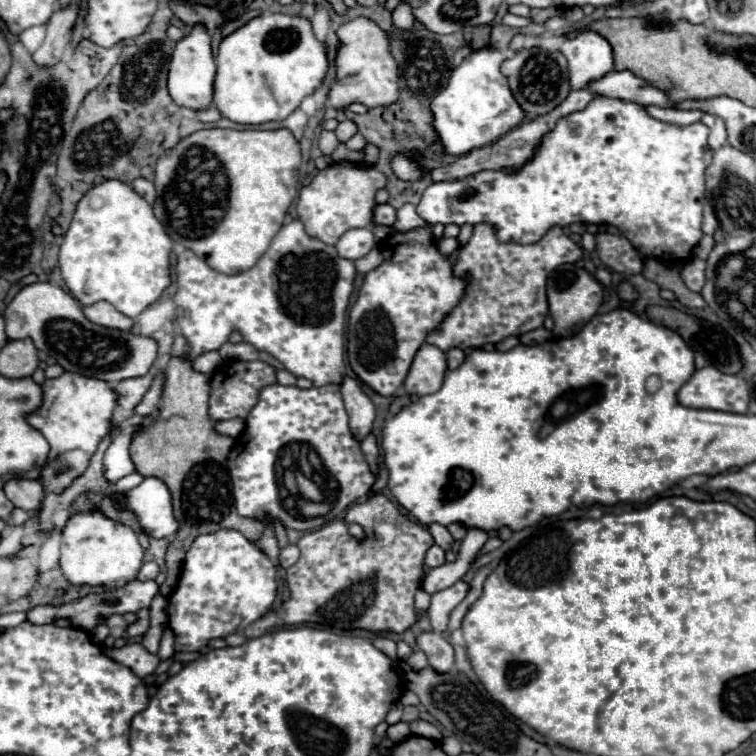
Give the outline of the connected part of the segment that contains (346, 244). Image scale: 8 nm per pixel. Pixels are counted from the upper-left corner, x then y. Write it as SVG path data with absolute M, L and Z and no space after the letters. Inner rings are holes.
M351 229L339 239L335 247L341 257L355 261L355 259L365 257L375 247L375 237L371 229Z

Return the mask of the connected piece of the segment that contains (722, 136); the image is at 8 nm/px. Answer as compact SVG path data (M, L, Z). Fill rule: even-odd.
M707 113L707 115L703 115L701 121L711 129L711 133L709 133L709 147L711 149L719 149L721 145L727 143L727 131L725 131L725 123L721 121L721 117Z

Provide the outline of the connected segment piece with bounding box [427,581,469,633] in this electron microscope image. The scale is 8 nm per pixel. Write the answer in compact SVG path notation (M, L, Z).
M457 581L455 585L431 595L431 605L427 609L427 615L429 615L433 631L437 631L437 633L447 631L449 613L465 599L467 589L469 589L469 585L465 581Z

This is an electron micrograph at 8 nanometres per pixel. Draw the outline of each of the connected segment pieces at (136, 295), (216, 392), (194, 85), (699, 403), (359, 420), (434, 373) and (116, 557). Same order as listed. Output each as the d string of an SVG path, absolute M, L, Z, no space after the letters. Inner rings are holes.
M105 181L93 187L79 201L71 227L63 237L63 245L59 251L59 267L67 289L83 307L89 307L97 301L109 301L117 311L135 319L145 307L155 303L161 297L163 289L171 283L169 253L171 239L153 215L151 205L143 197L139 197L129 185L121 181Z
M233 361L221 367L219 371L215 371L211 379L211 407L209 407L211 419L213 421L223 421L223 419L233 419L233 417L245 419L247 413L257 403L259 389L263 389L265 385L273 385L275 381L277 381L275 369L263 361L251 361L251 363Z
M203 25L191 27L189 35L183 37L171 57L169 63L169 95L181 107L189 107L193 111L209 109L213 105L213 81L215 81L215 59L211 55L211 37Z
M709 365L695 371L677 397L681 405L691 409L747 413L749 387L739 375L725 375Z
M345 377L341 383L341 393L345 401L345 409L349 413L349 429L357 441L363 441L371 433L371 425L375 419L375 409L371 399L361 391L355 379Z
M423 343L411 363L409 375L405 379L405 391L411 395L435 393L443 383L445 371L447 371L445 353L435 345Z
M101 511L77 513L67 521L61 535L61 571L71 585L121 589L137 579L141 565L143 547L131 527L107 519Z

